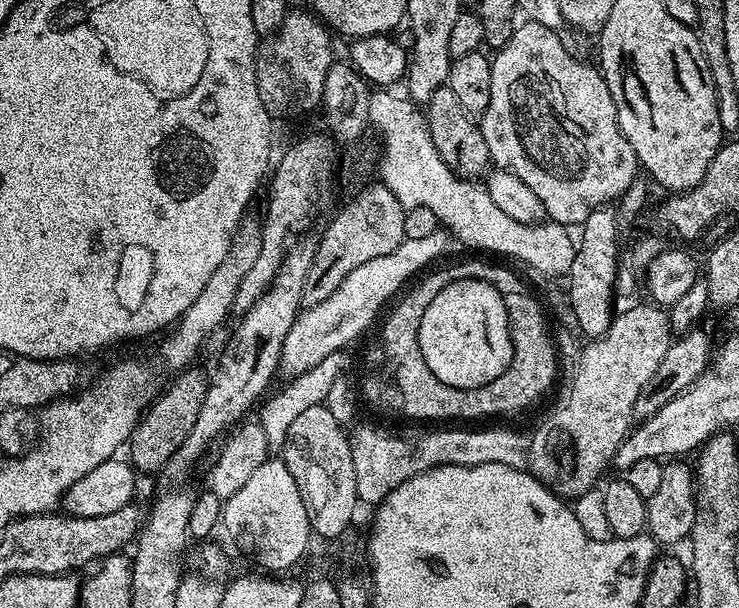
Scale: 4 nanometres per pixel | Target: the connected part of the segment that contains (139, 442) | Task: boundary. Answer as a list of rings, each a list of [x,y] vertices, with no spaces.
[[[184,370],[180,376],[160,397],[151,401],[150,407],[141,415],[136,428],[132,431],[130,463],[137,473],[159,473],[170,462],[170,458],[190,438],[190,430],[194,430],[194,421],[202,410],[202,402],[206,398],[208,380],[200,372]]]

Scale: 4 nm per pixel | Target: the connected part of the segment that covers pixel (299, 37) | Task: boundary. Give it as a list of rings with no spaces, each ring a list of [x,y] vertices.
[[[290,12],[279,31],[257,47],[255,78],[258,94],[262,106],[274,120],[300,116],[315,107],[317,109],[323,101],[326,74],[334,62],[331,35],[315,15],[305,13]]]

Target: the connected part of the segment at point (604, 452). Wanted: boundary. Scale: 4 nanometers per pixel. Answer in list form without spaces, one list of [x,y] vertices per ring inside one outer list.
[[[641,302],[632,310],[616,312],[606,334],[587,341],[588,345],[580,352],[576,373],[573,374],[564,397],[557,402],[556,409],[541,422],[540,429],[530,436],[527,467],[537,480],[541,480],[550,489],[552,495],[575,498],[601,483],[600,475],[603,474],[604,467],[615,461],[618,446],[633,427],[634,402],[638,402],[638,394],[642,394],[646,382],[654,378],[654,370],[658,370],[658,362],[666,358],[666,350],[670,350],[673,339],[674,333],[667,311],[652,302]]]

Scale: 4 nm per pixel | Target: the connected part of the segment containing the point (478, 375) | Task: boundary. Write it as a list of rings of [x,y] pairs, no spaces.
[[[455,280],[438,290],[418,326],[418,346],[426,366],[446,386],[477,388],[494,382],[512,361],[510,313],[504,295],[490,282]]]

